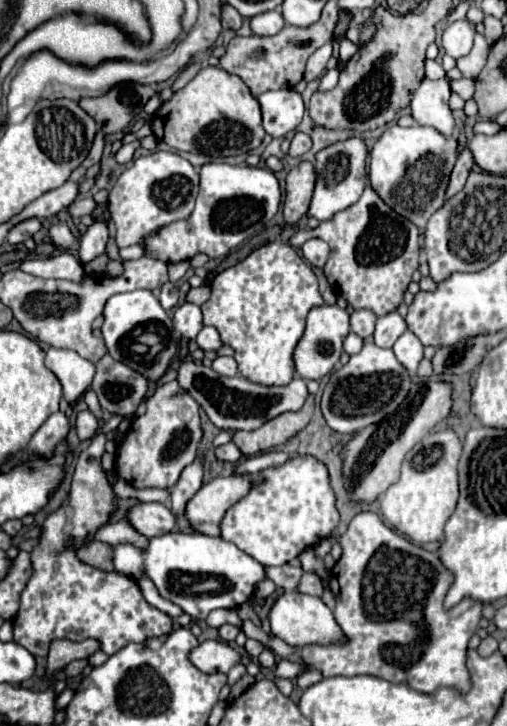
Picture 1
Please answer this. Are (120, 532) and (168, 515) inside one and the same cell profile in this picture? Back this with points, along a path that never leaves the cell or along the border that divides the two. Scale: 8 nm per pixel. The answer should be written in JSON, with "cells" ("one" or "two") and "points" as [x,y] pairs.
{"cells":"two","points":[[126,518],[138,532],[141,532],[150,539]]}

